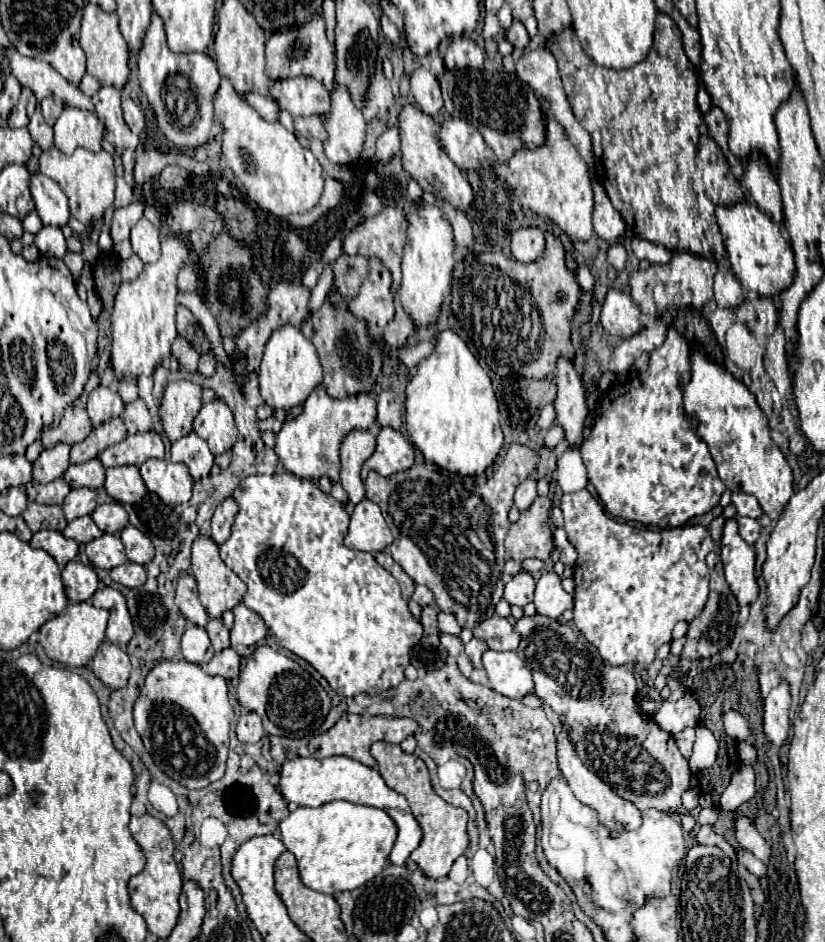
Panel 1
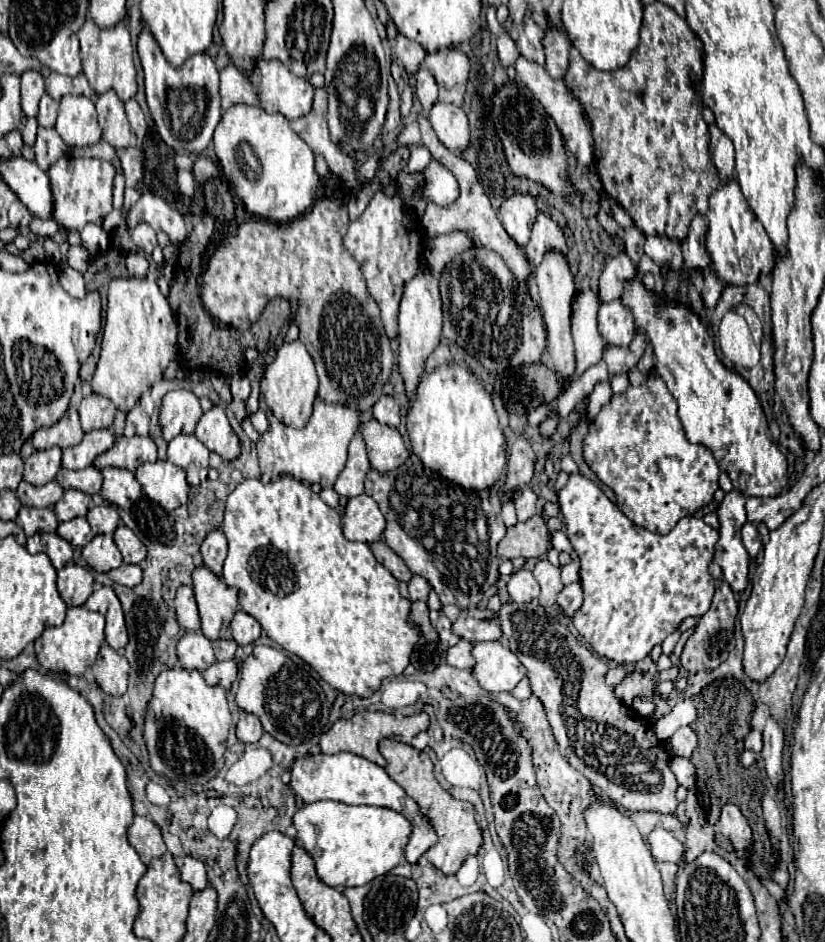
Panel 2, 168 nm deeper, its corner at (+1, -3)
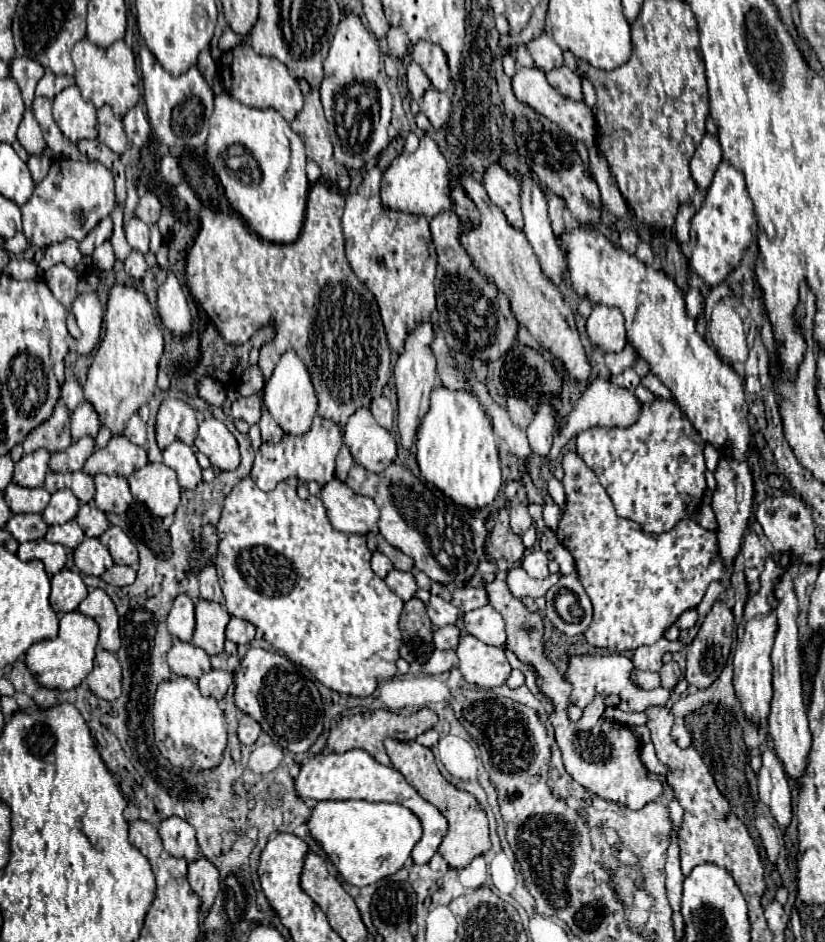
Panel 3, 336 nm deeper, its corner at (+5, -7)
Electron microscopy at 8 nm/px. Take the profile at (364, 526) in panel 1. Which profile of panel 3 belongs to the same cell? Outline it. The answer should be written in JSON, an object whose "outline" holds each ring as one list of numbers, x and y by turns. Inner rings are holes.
{"outline":[[333,477,321,489,321,501,327,509,331,527,343,533,365,535,375,529,379,509,367,495,357,495,349,485]]}

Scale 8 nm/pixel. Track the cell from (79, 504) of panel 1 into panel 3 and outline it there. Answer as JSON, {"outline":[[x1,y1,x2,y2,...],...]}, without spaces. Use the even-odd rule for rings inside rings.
{"outline":[[61,489,51,495,51,501,41,515,47,525,61,525,75,519,77,511,79,511,77,497,69,489]]}

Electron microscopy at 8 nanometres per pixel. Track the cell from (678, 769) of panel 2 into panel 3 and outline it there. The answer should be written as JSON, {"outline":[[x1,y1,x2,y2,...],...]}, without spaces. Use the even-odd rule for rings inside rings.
{"outline":[[647,743,641,747,641,761,643,765,653,771,653,773,659,773,659,775,665,775,667,773,667,767,657,759,655,755,655,749,653,749,653,743]]}

